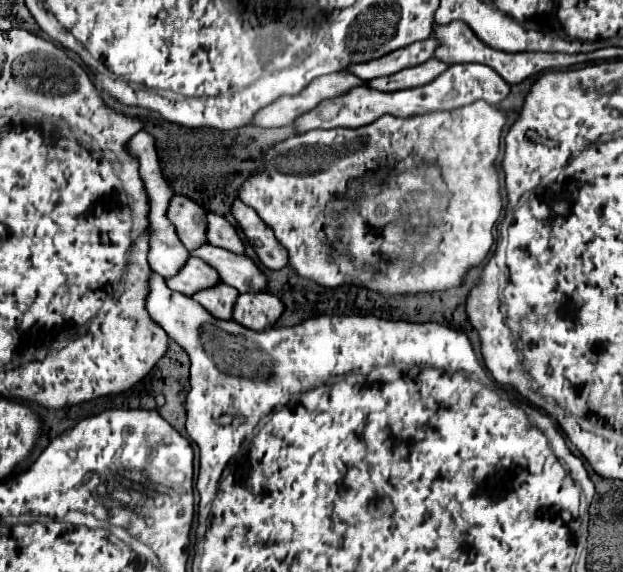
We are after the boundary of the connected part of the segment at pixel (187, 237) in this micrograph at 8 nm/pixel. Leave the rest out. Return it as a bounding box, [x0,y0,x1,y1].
[167,196,205,250]

